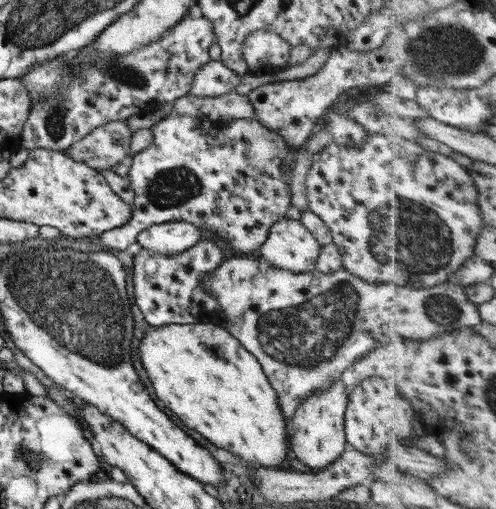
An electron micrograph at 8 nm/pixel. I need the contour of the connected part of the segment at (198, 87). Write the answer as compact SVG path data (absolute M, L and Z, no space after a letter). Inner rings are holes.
M210 59L194 74L187 96L207 98L231 93L242 77L229 70L221 61Z

